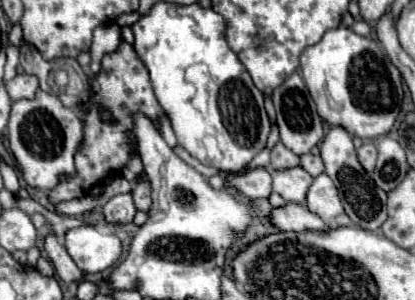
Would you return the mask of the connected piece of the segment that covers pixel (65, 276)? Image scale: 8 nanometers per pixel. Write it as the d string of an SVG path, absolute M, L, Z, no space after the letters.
M49 235L49 237L47 237L47 241L45 241L45 251L47 251L47 255L51 257L51 261L53 261L53 265L55 265L57 275L59 275L63 281L71 283L71 281L81 281L81 279L85 277L85 273L75 265L75 261L69 257L67 249L59 243L59 239L57 239L55 235Z

